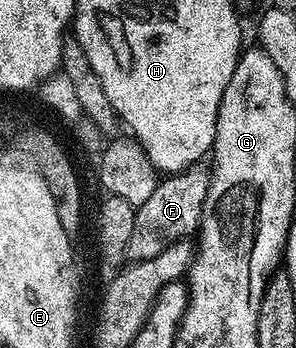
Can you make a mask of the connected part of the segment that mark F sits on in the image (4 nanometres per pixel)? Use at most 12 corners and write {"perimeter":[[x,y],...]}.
{"perimeter":[[211,169],[159,179],[137,205],[131,261],[199,231]]}

